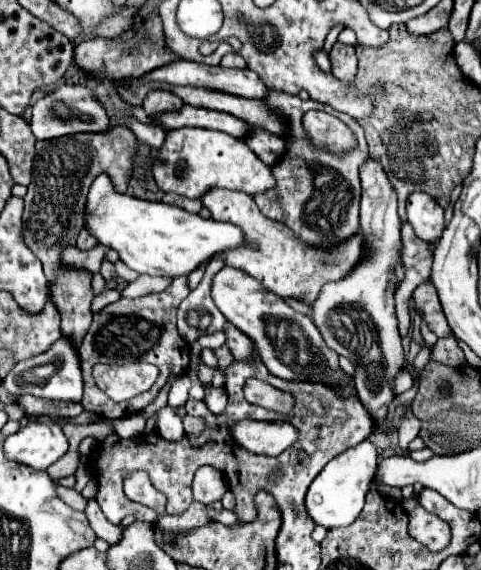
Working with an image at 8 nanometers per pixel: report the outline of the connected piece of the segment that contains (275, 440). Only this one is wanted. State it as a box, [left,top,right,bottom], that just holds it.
[233,420,297,456]

